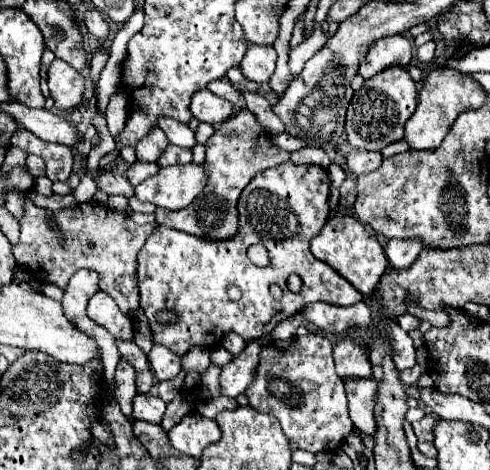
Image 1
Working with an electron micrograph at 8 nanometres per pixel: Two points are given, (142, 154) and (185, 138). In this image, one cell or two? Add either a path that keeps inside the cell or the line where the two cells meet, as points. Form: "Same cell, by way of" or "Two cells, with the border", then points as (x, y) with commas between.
Two cells, with the border (157, 126), (159, 126), (165, 132), (165, 135), (167, 136), (167, 139), (169, 140), (170, 144)

